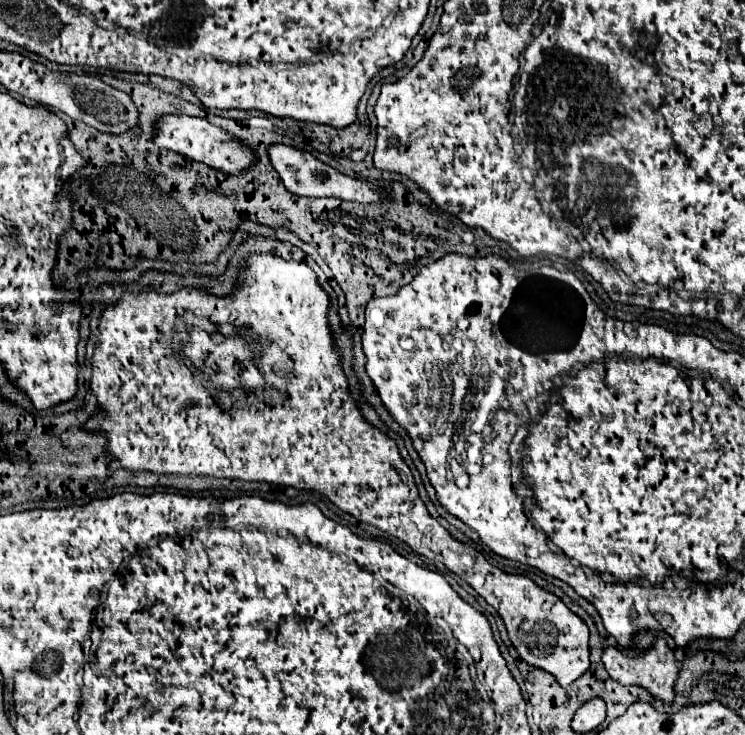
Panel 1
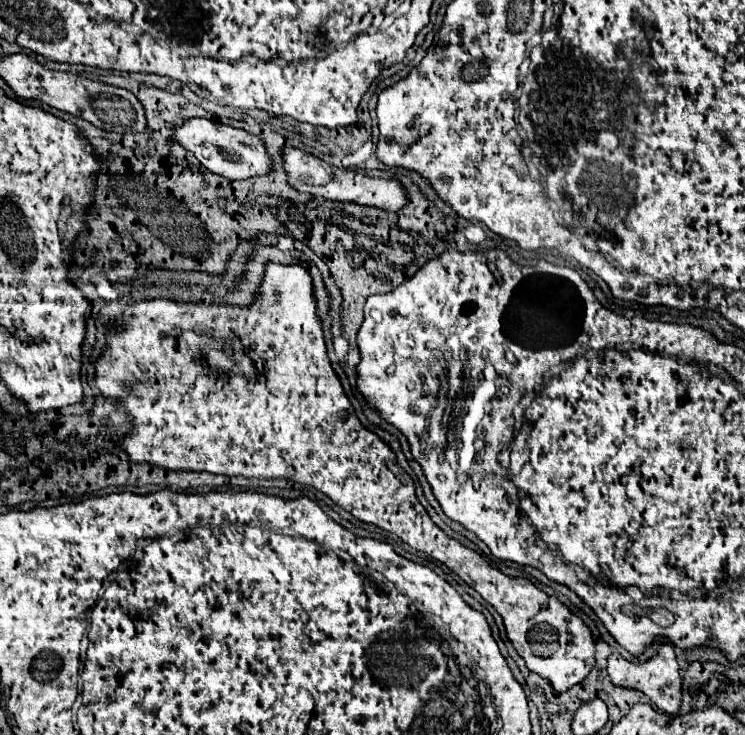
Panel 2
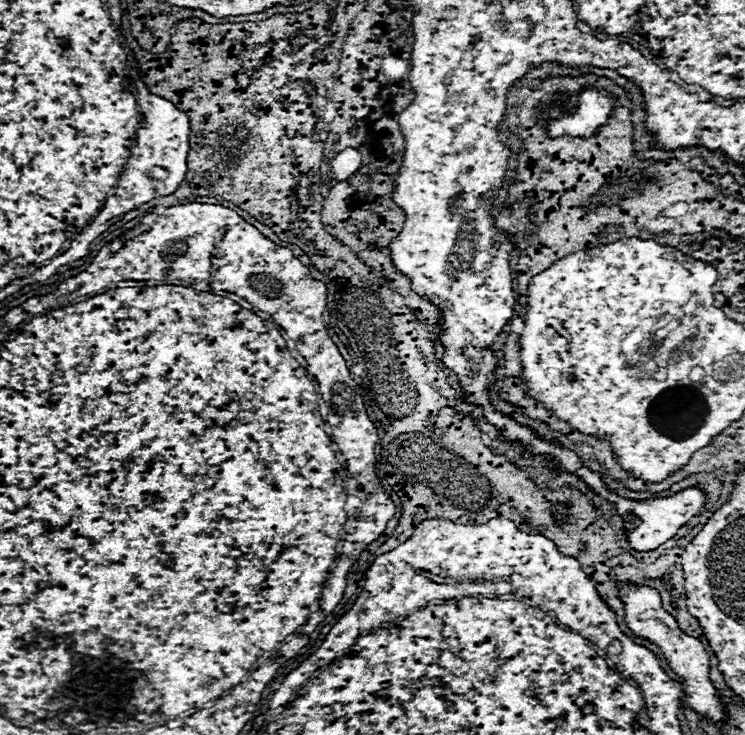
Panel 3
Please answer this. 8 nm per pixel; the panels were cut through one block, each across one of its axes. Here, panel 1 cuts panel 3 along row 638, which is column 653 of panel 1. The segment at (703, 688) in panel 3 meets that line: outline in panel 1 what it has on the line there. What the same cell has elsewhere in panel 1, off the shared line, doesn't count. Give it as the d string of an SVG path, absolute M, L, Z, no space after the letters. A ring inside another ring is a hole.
M656 640L654 646L640 658L630 658L626 654L622 654L618 648L606 648L602 662L606 666L606 672L610 674L612 680L620 682L622 686L640 686L646 688L648 694L652 694L654 700L660 700L662 704L672 704L672 700L676 698L674 686L676 686L676 676L678 676L678 664L674 658L674 652L670 650L670 646L666 644L666 640Z

